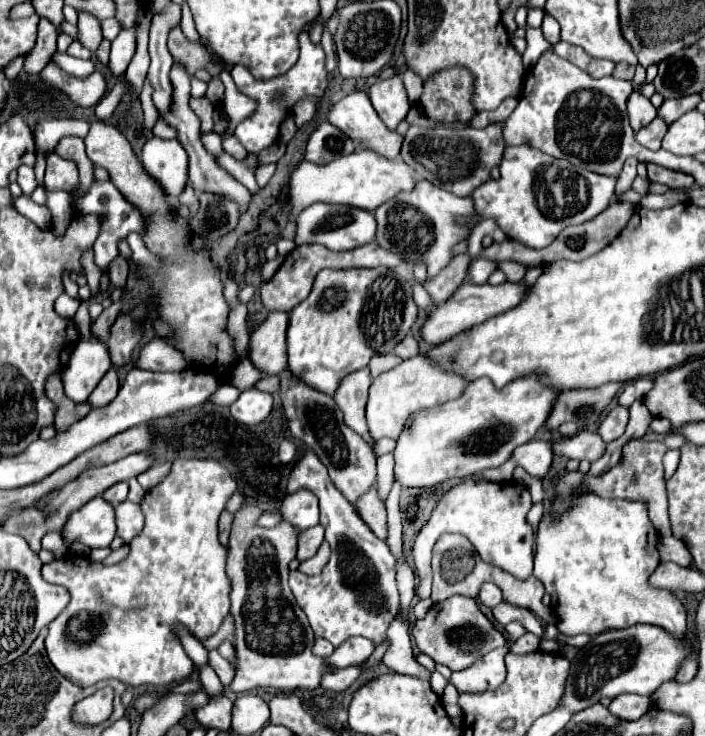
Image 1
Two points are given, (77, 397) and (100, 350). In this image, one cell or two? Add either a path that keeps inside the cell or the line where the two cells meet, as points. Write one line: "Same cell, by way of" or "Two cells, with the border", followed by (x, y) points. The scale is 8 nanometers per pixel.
Same cell, by way of (77, 388)

